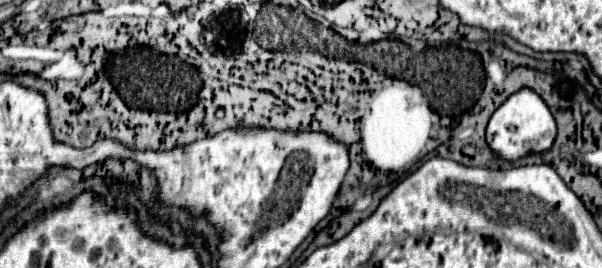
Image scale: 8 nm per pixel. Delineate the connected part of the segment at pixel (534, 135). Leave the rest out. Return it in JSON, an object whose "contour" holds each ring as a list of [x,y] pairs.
{"contour":[[[523,88],[505,100],[495,114],[489,120],[487,126],[487,146],[499,156],[501,160],[515,162],[527,154],[541,154],[547,152],[557,136],[557,126],[553,120],[553,114],[549,112],[547,104],[541,100],[541,96],[529,88]]]}

